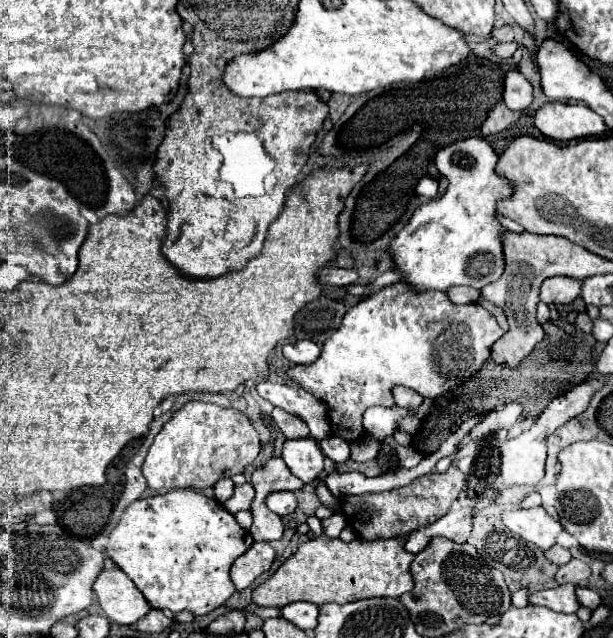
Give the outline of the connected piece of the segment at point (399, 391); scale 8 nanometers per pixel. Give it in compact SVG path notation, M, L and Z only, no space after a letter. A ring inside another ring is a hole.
M393 386L393 398L395 398L395 404L401 406L401 408L417 408L421 402L423 402L423 396L411 388L405 388L405 386Z

